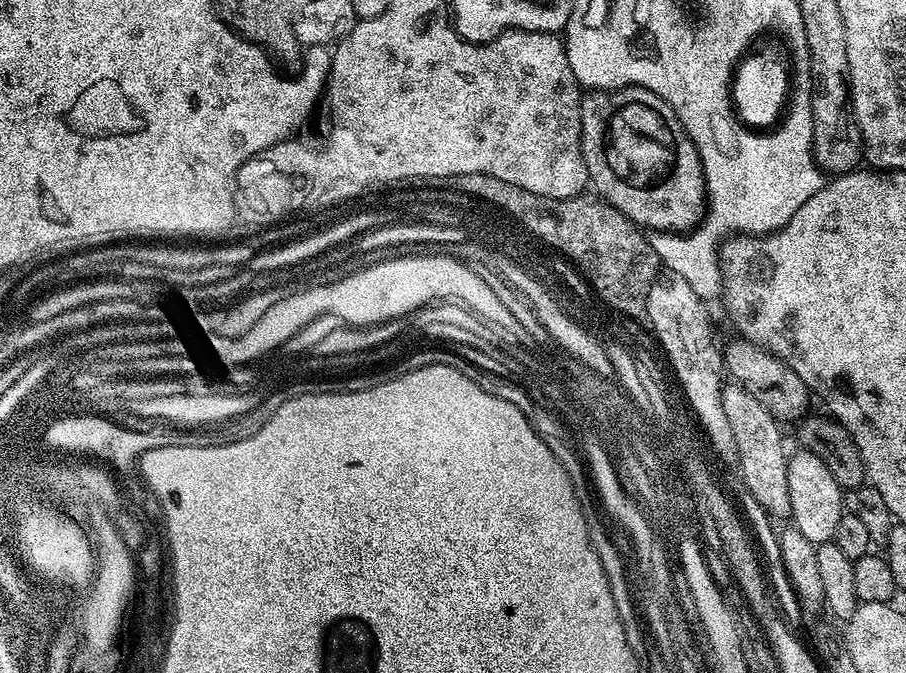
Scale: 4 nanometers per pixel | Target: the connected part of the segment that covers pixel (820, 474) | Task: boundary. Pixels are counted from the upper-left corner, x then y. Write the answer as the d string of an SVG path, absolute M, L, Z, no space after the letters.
M810 450L791 457L788 465L788 485L792 503L791 523L814 545L830 544L836 539L838 522L846 514L846 492L830 474L830 470Z

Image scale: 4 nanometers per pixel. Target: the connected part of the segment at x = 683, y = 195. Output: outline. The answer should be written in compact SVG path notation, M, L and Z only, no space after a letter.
M622 88L614 90L614 100L612 100L612 90L596 90L591 94L585 95L580 101L580 149L584 155L584 160L596 160L596 168L600 172L588 172L588 179L591 187L597 188L599 195L603 197L607 203L611 204L613 208L616 208L622 213L622 215L628 217L633 224L637 226L643 226L645 229L652 228L656 232L670 232L673 230L688 230L694 225L697 225L702 218L702 211L705 209L706 193L704 190L704 171L702 170L702 164L700 162L700 156L690 156L692 160L684 160L680 162L680 168L676 172L676 176L672 178L670 186L666 184L664 186L664 194L658 194L654 200L650 196L644 196L644 198L630 198L630 196L642 196L638 192L630 194L622 194L622 188L614 188L610 186L610 174L604 166L604 160L602 160L602 152L600 152L600 130L602 130L602 124L604 124L604 114L606 112L598 112L598 100L594 98L608 98L608 114L610 114L610 104L620 106L622 98L616 102L616 92L622 96Z

